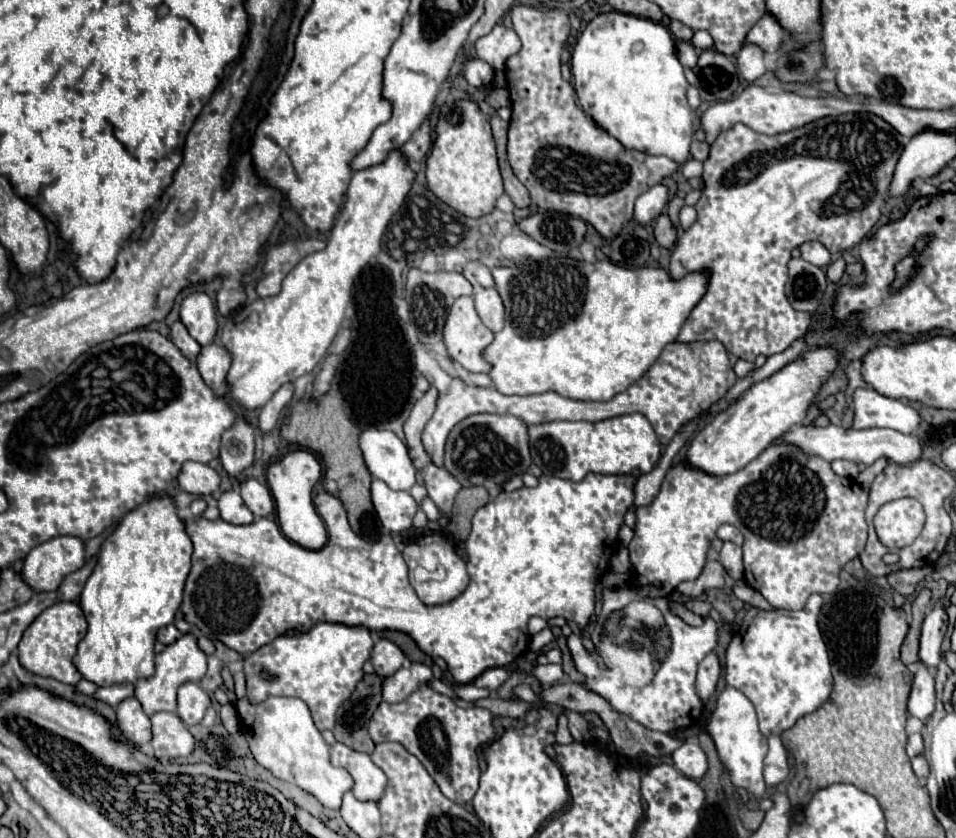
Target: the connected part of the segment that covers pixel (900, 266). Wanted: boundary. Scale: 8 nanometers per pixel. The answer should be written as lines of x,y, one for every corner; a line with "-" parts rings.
909,255
901,263
897,263
897,279
893,287
901,287
907,281
907,277
913,273
913,263
915,263
915,255

